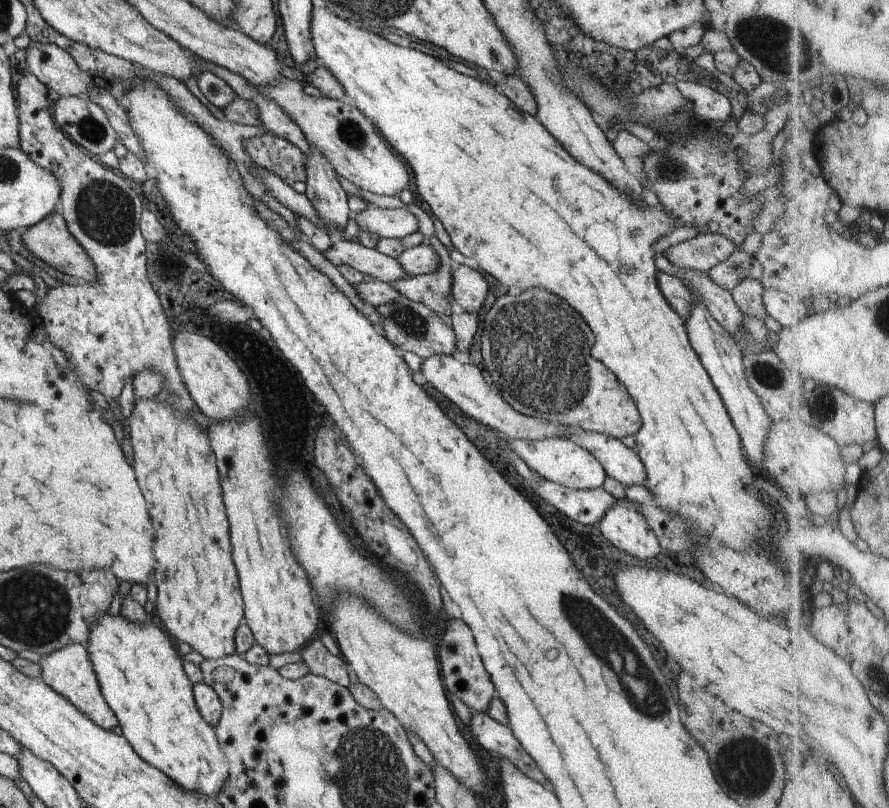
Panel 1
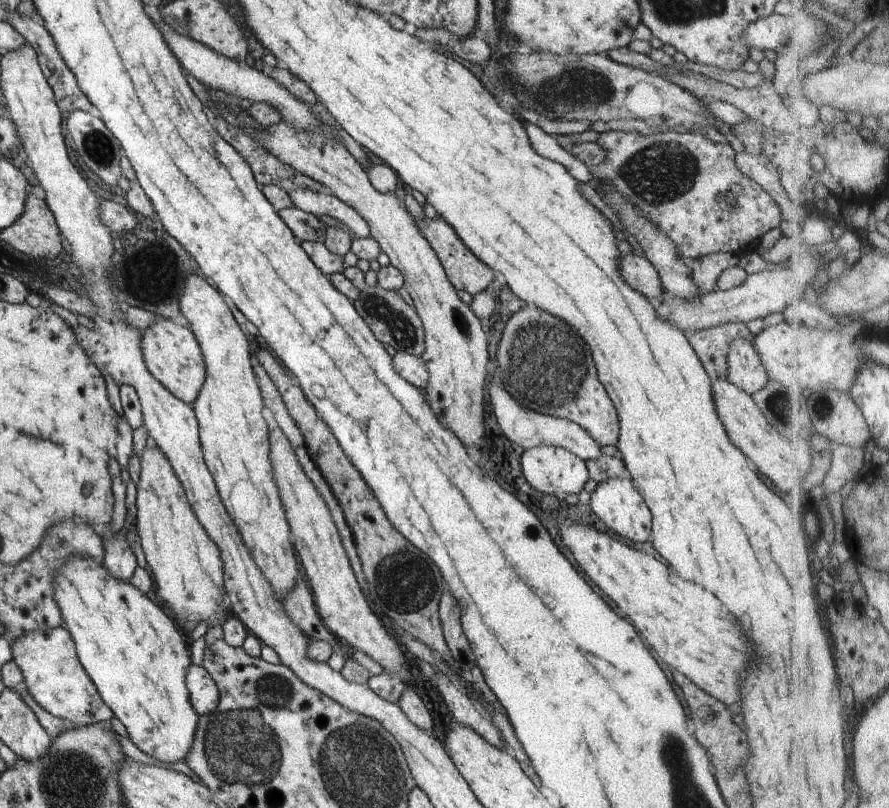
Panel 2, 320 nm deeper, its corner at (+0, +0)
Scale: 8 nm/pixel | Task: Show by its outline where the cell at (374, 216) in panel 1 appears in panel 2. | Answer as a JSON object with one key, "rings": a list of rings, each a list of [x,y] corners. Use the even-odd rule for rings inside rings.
{"rings":[[[296,189],[289,193],[291,202],[304,212],[317,216],[332,216],[343,222],[356,236],[365,239],[371,236],[366,221],[347,204],[331,193],[314,192],[310,189]]]}

